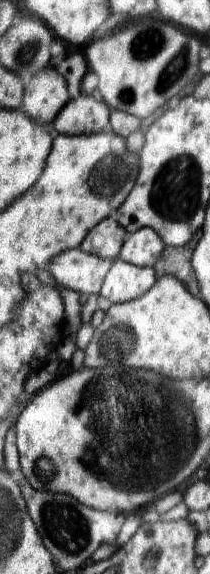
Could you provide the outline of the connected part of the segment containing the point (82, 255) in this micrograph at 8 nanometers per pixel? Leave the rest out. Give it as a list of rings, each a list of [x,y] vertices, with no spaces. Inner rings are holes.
[[[81,248],[57,254],[51,270],[53,280],[80,294],[100,294],[101,282],[116,258],[101,260]]]

